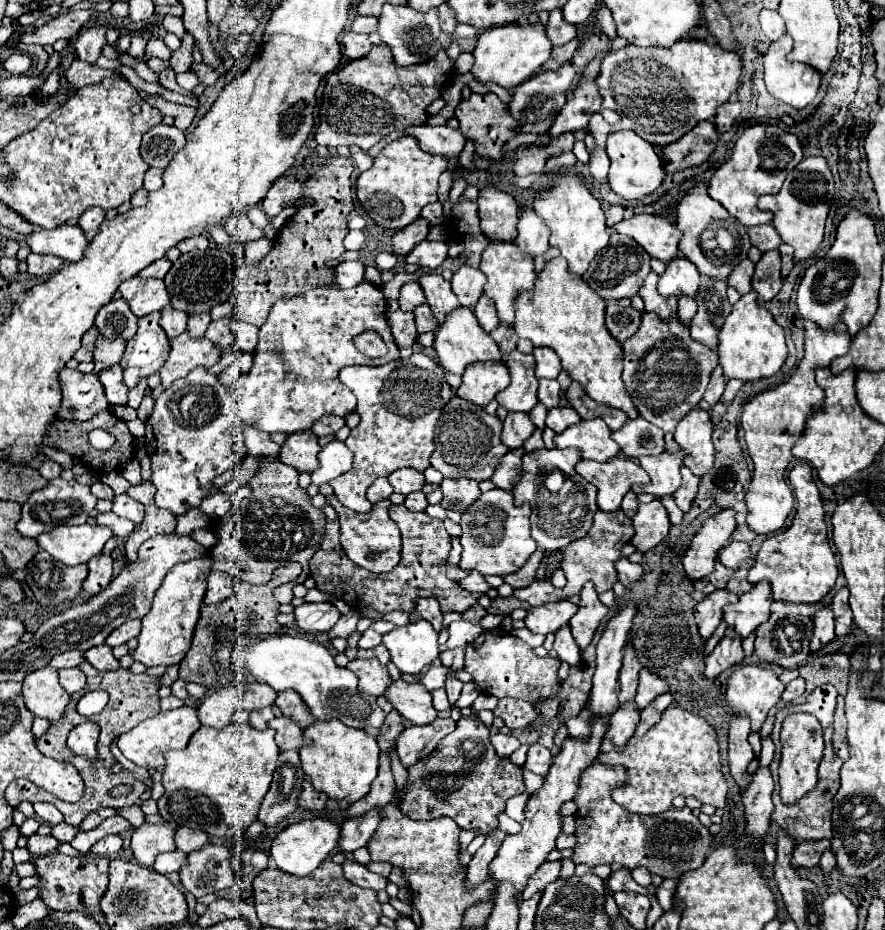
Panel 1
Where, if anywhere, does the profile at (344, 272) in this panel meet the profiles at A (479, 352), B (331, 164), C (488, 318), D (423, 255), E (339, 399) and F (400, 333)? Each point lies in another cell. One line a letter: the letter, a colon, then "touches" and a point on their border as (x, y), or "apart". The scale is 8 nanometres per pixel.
A: apart
B: touches (334, 279)
C: apart
D: apart
E: touches (352, 287)
F: apart

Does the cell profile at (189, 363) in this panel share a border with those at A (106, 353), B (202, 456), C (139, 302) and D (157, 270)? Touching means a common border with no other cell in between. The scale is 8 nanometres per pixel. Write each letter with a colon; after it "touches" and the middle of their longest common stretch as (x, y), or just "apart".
A: apart
B: touches (187, 374)
C: apart
D: apart

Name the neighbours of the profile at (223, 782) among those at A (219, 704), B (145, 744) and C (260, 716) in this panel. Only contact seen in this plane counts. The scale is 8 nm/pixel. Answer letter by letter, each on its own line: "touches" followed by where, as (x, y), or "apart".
A: touches (216, 727)
B: touches (180, 748)
C: touches (257, 729)

